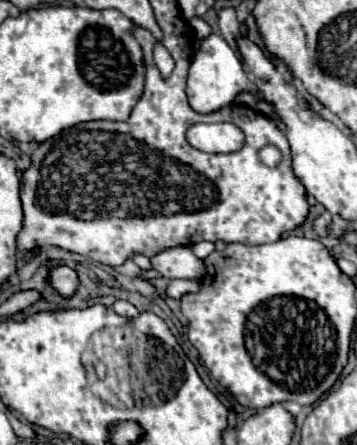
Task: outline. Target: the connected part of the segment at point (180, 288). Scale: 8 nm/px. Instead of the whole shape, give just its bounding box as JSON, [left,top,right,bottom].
[166,280,200,298]

